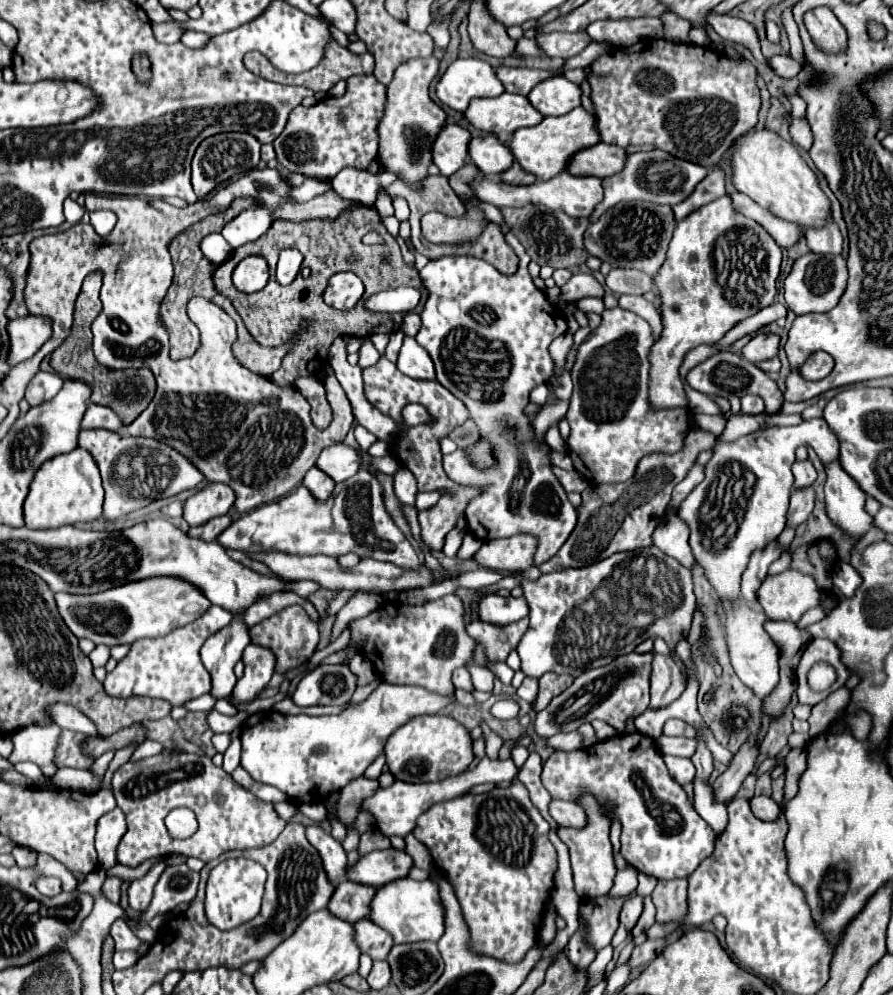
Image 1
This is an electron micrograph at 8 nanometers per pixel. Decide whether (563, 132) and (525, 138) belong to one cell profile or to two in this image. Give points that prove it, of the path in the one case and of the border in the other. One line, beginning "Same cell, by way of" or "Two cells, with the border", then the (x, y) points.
Same cell, by way of (544, 129)

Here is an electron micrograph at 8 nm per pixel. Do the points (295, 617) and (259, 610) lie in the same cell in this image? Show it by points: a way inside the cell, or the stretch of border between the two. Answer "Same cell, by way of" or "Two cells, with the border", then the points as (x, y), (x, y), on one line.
Two cells, with the border (248, 626), (256, 625), (263, 621), (263, 619), (276, 615), (285, 607), (291, 605), (300, 605), (309, 615), (309, 619), (312, 622), (317, 622)

